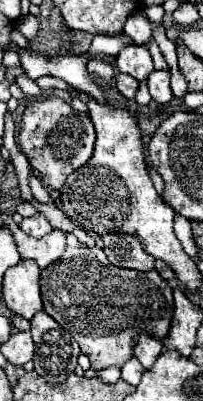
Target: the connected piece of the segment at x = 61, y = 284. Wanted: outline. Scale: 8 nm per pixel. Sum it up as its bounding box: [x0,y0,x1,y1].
[41,233,173,371]

